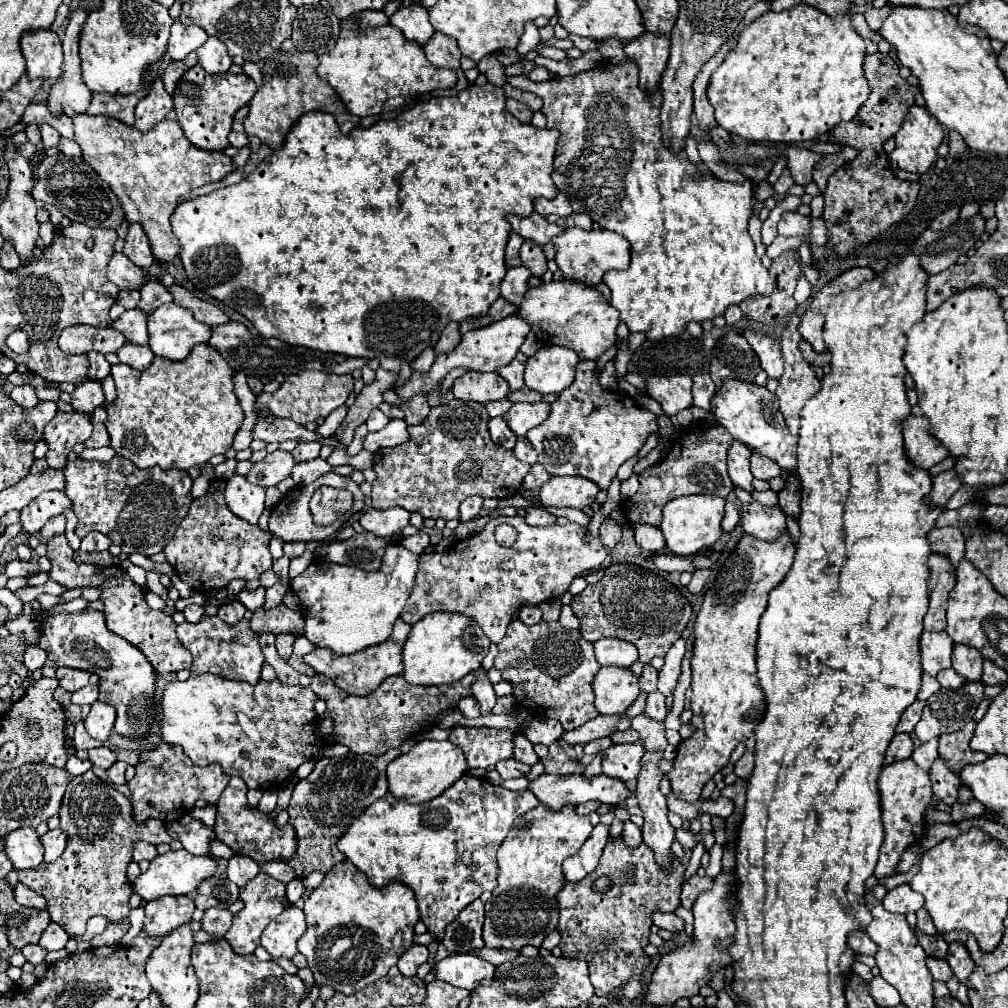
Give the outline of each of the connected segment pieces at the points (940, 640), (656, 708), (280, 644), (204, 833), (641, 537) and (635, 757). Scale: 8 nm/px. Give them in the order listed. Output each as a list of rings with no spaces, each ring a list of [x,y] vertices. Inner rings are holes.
[[[923,632],[919,640],[923,672],[937,676],[941,670],[951,668],[953,646],[953,640],[945,632]]]
[[[655,690],[647,696],[647,706],[645,706],[645,716],[651,718],[651,720],[657,720],[657,722],[663,722],[665,716],[667,716],[667,710],[665,710],[665,696]]]
[[[279,634],[277,636],[277,652],[281,658],[285,658],[285,660],[289,658],[289,654],[293,650],[293,640],[295,640],[293,634]]]
[[[193,820],[191,824],[179,824],[179,822],[167,822],[167,828],[181,840],[183,848],[191,854],[207,854],[209,842],[215,838],[215,832],[203,826],[203,822]]]
[[[639,524],[633,528],[637,532],[637,546],[643,550],[643,552],[649,552],[649,554],[663,554],[665,552],[665,542],[663,542],[663,534],[659,528],[655,526],[647,526],[647,524]]]
[[[639,742],[635,744],[611,744],[603,752],[603,774],[619,780],[633,780],[641,770],[641,756],[645,754]]]

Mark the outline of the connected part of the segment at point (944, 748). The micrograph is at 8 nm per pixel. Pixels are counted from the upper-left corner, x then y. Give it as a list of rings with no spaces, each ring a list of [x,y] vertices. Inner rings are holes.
[[[969,722],[959,732],[943,734],[943,738],[939,738],[939,758],[955,774],[959,774],[969,764],[979,764],[979,762],[987,760],[987,756],[983,752],[975,752],[969,748],[973,730],[975,730],[975,722]]]

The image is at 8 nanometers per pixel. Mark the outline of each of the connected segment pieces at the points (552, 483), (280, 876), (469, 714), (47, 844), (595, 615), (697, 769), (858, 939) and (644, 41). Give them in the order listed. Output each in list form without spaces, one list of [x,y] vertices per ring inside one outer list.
[[[551,476],[539,490],[539,502],[543,506],[569,506],[587,508],[595,502],[599,486],[587,478],[579,476]]]
[[[269,860],[269,862],[261,862],[259,864],[261,866],[261,870],[263,872],[267,872],[269,876],[275,876],[277,880],[281,880],[281,882],[291,882],[291,880],[295,880],[295,872],[291,872],[291,868],[289,866],[285,866],[285,862],[277,862],[277,860]]]
[[[469,696],[469,698],[463,698],[457,706],[463,714],[463,718],[479,718],[481,712],[479,712],[479,704],[475,704],[475,698]]]
[[[55,828],[55,830],[49,830],[47,834],[41,836],[41,842],[43,842],[43,848],[45,848],[45,856],[43,856],[43,862],[55,862],[61,852],[65,850],[65,844],[67,844],[67,836]]]
[[[611,564],[597,584],[573,598],[571,606],[581,620],[583,638],[589,642],[601,636],[627,640],[637,646],[643,664],[649,664],[655,656],[663,658],[691,618],[687,598],[665,578],[637,564]]]
[[[745,534],[703,596],[701,612],[695,620],[695,646],[691,658],[691,724],[695,726],[695,732],[679,742],[673,770],[665,772],[673,794],[685,802],[699,800],[703,786],[715,772],[729,764],[731,752],[741,742],[747,746],[743,754],[743,780],[753,770],[753,730],[765,714],[763,692],[757,686],[757,676],[753,676],[757,674],[757,626],[767,608],[769,592],[783,582],[793,566],[793,554],[795,546],[791,544],[789,534],[783,534],[783,538],[775,542],[759,542]]]
[[[857,932],[857,934],[849,934],[849,946],[857,952],[857,954],[871,954],[875,956],[879,946],[865,934],[865,932]]]
[[[647,32],[639,42],[625,44],[625,54],[639,66],[639,88],[655,92],[669,60],[667,36]]]

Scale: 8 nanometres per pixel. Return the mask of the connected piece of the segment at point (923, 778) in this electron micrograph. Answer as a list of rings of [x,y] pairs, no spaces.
[[[911,758],[903,762],[893,762],[885,766],[879,774],[879,794],[881,794],[881,812],[883,812],[883,826],[885,826],[885,842],[881,846],[879,862],[875,866],[875,878],[895,876],[897,866],[901,862],[901,854],[907,846],[915,844],[923,836],[923,812],[933,798],[931,780],[925,770],[919,770]]]

